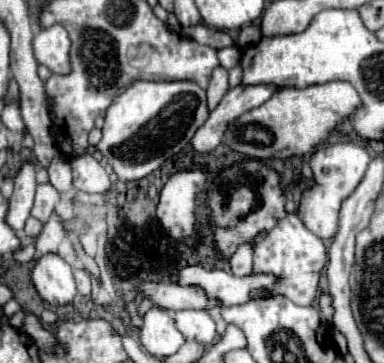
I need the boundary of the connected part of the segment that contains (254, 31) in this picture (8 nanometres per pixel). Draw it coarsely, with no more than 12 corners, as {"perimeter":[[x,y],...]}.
{"perimeter":[[257,26],[241,28],[235,44],[247,48],[261,40]]}

